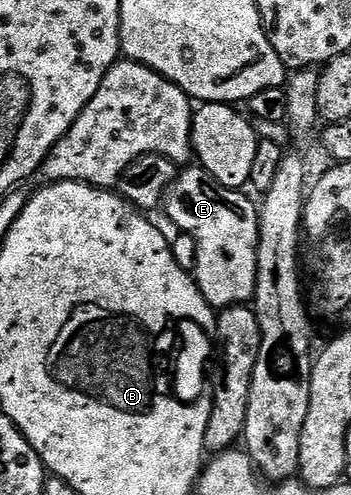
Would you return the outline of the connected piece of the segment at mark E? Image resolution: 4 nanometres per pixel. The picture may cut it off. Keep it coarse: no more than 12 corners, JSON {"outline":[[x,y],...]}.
{"outline":[[208,170],[162,209],[193,236],[193,277],[216,308],[255,296],[259,206]]}

